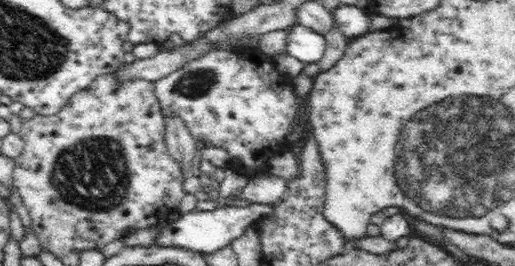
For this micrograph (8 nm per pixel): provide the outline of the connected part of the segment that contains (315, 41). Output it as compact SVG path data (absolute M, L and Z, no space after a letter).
M301 24L292 26L285 36L286 50L290 56L306 64L316 64L323 60L326 50L325 36Z

